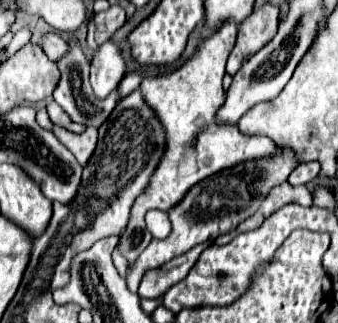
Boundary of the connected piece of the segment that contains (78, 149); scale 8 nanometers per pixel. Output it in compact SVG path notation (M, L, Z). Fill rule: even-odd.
M54 125L54 135L58 137L60 143L64 143L74 153L74 157L78 159L80 165L88 163L92 151L96 147L96 141L98 141L98 129L90 129L90 127L84 133L70 133L68 129Z

